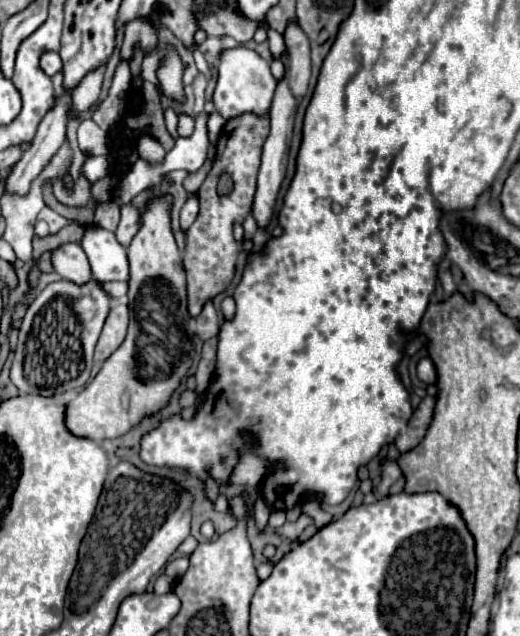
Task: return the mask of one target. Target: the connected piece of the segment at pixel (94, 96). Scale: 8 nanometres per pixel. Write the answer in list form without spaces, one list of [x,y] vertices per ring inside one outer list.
[[[100,66],[100,70],[92,70],[92,74],[86,74],[84,82],[80,82],[76,90],[72,90],[72,118],[76,118],[86,110],[92,110],[98,104],[104,70],[106,66]]]

